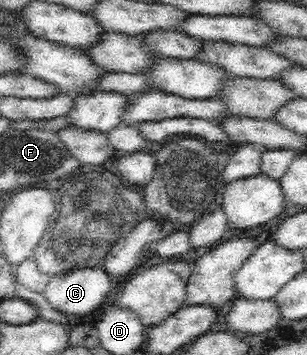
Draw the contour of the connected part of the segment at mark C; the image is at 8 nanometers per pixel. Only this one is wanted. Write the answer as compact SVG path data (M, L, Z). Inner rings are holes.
M99 265L51 275L42 294L60 313L86 316L104 304L111 288L111 277Z

